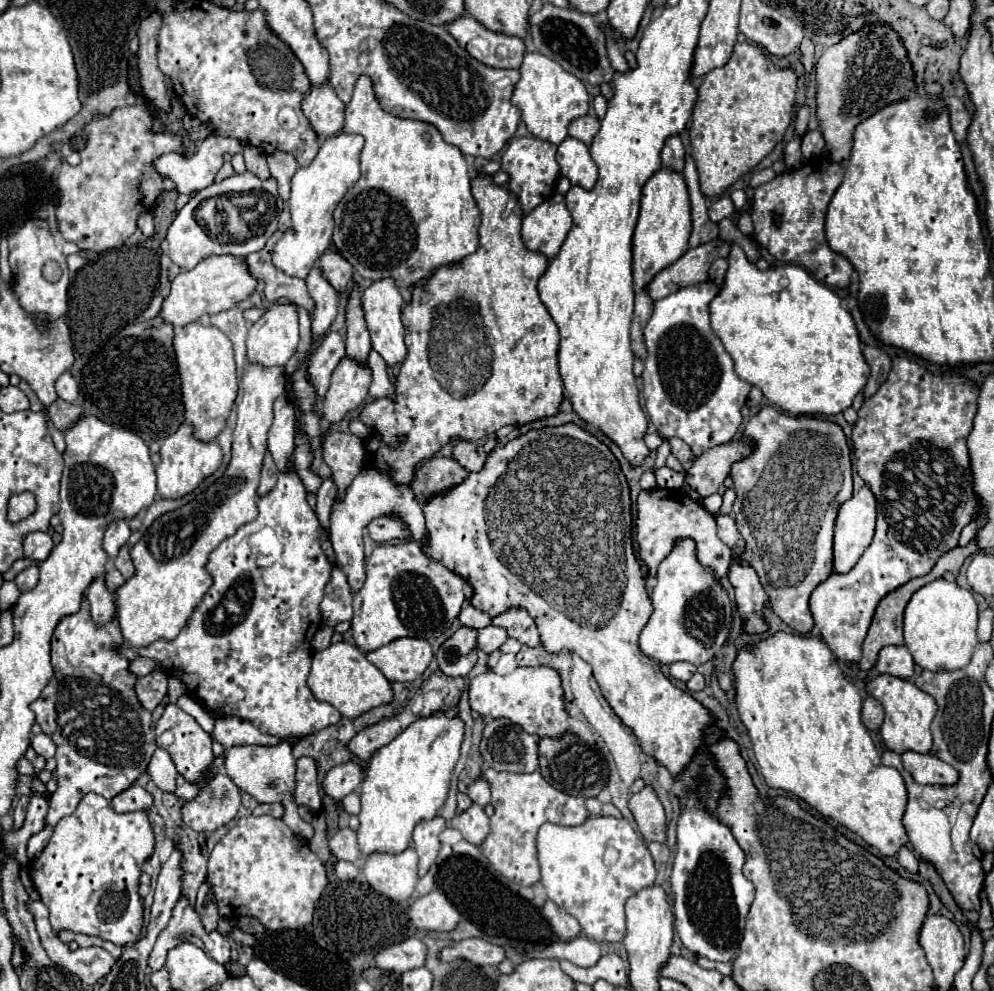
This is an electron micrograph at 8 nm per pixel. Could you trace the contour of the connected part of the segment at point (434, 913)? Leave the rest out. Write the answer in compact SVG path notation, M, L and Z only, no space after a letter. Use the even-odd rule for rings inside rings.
M430 891L410 905L410 921L422 931L452 931L460 913L442 891Z

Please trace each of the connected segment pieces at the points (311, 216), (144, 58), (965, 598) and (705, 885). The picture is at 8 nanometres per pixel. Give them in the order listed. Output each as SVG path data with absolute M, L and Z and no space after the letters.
M338 133L326 139L318 155L308 167L300 167L292 177L292 193L288 199L288 209L292 215L292 229L274 247L274 265L286 275L306 279L308 271L314 267L318 257L324 253L332 239L334 229L334 209L346 191L360 179L360 147L364 145L362 135Z
M152 13L148 19L140 23L138 29L138 39L140 39L140 49L138 49L138 71L140 71L140 85L144 97L158 109L168 113L171 108L170 98L174 93L172 83L160 69L156 61L158 53L158 31L160 31L162 17L158 13Z
M936 579L922 589L918 589L906 605L904 611L904 645L914 657L914 663L928 671L956 671L970 663L972 651L978 645L976 639L976 623L978 623L978 603L974 601L968 589L962 589L954 581Z
M700 785L696 795L682 799L676 843L678 853L670 871L674 929L684 947L692 953L710 961L726 963L738 953L744 921L754 899L754 885L742 875L746 855L736 843L732 831L700 805L698 795L702 795L702 791L706 791L706 785Z

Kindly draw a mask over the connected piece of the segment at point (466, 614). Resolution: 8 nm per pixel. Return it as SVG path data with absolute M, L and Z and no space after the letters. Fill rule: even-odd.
M472 605L462 607L460 613L458 613L458 619L460 619L462 625L466 625L466 627L476 627L476 629L482 629L482 627L490 625L490 615L486 615L484 611L478 611L478 609L472 607Z

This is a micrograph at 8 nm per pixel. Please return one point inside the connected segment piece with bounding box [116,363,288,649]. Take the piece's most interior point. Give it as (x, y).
(170, 579)

